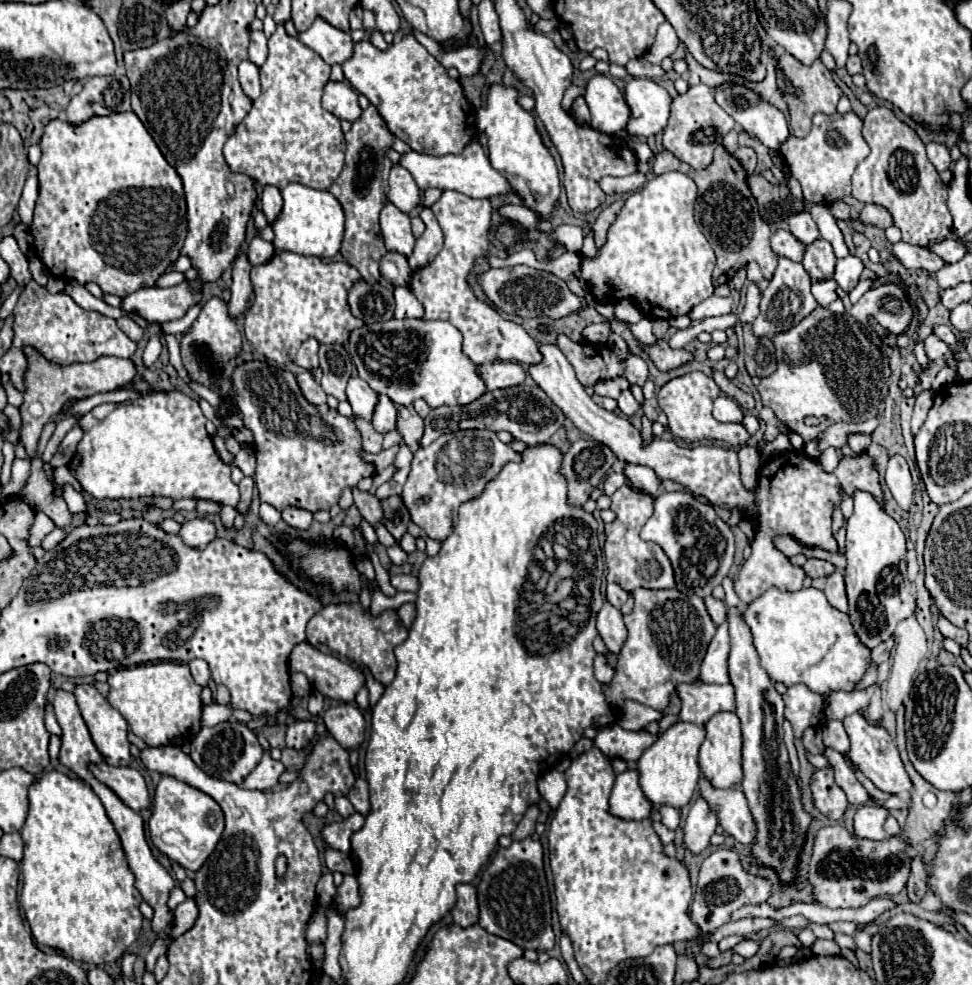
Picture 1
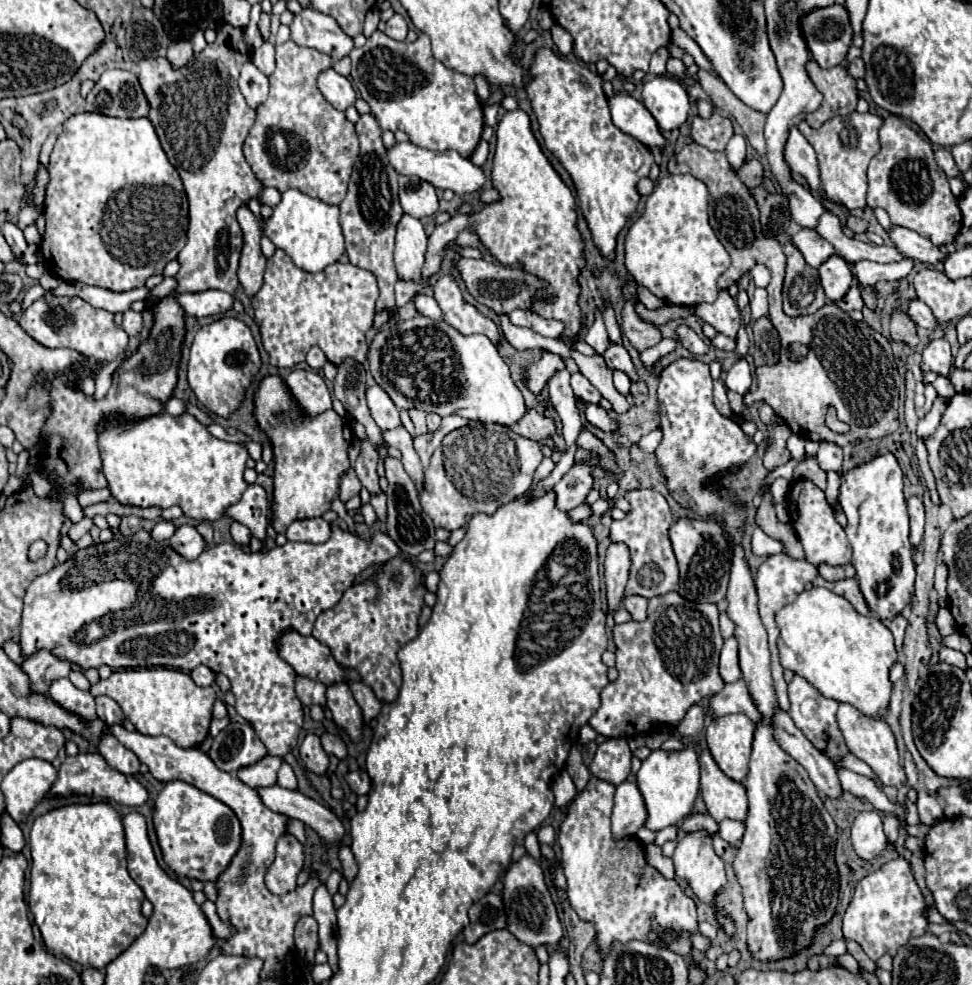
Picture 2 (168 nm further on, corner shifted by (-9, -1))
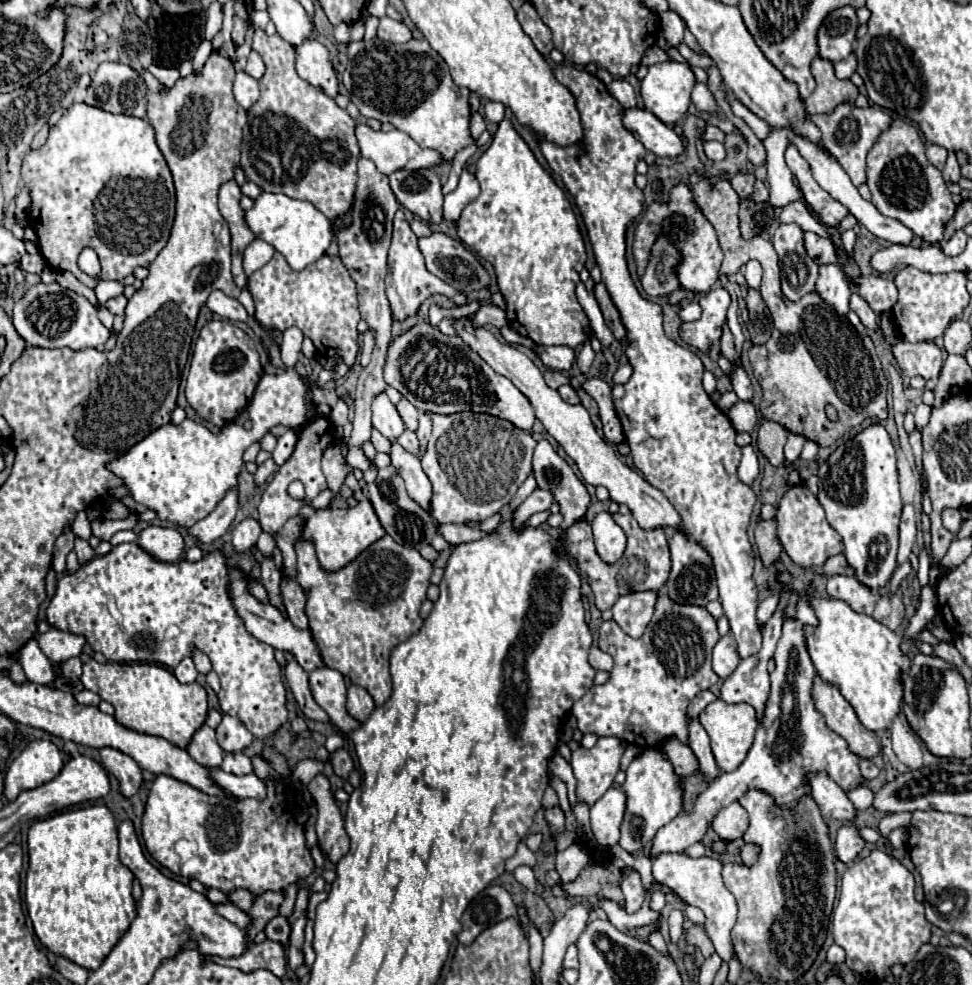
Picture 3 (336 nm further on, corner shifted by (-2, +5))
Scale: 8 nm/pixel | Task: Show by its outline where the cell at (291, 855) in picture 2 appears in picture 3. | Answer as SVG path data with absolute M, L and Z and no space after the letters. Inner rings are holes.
M158 775L150 787L146 811L142 817L142 837L146 843L148 853L172 873L180 873L178 855L174 853L174 843L180 839L194 839L198 843L198 853L204 859L202 873L196 879L204 887L216 887L224 893L232 889L248 889L250 893L264 893L264 891L284 891L290 883L304 879L312 873L314 861L310 851L304 845L304 829L294 821L292 803L286 797L274 793L274 785L266 781L268 797L264 801L258 799L242 799L240 803L232 797L212 797L206 795L188 783L182 783L168 775Z

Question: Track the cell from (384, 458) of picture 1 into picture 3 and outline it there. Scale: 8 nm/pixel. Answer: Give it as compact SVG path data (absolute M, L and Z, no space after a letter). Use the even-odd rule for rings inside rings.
M400 399L400 403L396 405L402 421L406 423L406 429L410 431L416 431L418 427L418 409L408 401L408 399Z

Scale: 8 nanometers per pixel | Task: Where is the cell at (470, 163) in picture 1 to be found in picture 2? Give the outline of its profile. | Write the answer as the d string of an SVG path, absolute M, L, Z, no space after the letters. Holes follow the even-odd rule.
M409 141L395 143L387 149L389 163L399 175L415 175L423 181L429 181L435 189L451 189L455 193L473 193L479 191L485 183L485 175L481 167L475 167L469 159L457 155L457 151L427 151Z

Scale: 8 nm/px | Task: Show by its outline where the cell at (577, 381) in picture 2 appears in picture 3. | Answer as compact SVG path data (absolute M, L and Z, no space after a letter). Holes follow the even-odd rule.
M550 369L544 373L544 379L546 379L546 385L550 385L552 389L556 389L556 387L560 387L564 383L570 383L570 377L568 375L558 373L558 371L550 371Z

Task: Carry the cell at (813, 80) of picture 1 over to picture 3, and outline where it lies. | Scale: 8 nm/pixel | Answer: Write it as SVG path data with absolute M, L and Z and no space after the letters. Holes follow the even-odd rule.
M816 57L810 65L812 75L816 79L814 93L804 99L806 113L832 113L842 103L854 103L858 97L858 89L852 81L842 81L834 75L834 67L830 61Z

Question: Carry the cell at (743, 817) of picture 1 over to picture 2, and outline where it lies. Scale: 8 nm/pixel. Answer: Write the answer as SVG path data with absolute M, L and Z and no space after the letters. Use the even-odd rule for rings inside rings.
M709 749L701 751L699 765L701 765L701 795L705 799L707 811L717 819L717 823L721 823L721 819L725 817L745 821L747 811L745 787L729 779L719 769Z

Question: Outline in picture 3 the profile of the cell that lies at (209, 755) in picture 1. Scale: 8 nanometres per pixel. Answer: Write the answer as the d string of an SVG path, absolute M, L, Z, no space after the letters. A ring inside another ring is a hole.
M222 715L222 721L216 727L216 739L226 753L238 753L252 745L252 733L242 725L242 721L230 715Z

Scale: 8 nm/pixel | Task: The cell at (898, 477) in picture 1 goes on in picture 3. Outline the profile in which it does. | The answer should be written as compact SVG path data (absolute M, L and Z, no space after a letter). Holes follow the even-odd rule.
M910 503L904 505L902 521L900 521L900 547L898 547L898 565L902 565L912 547L916 543L916 521L914 521L914 507Z

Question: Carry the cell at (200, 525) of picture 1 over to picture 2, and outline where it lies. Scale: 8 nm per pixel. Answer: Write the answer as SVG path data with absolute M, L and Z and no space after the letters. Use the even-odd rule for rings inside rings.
M181 525L169 539L167 545L173 547L181 557L185 557L187 561L193 561L201 555L201 551L205 549L205 541L203 537L195 531L195 527L191 525Z

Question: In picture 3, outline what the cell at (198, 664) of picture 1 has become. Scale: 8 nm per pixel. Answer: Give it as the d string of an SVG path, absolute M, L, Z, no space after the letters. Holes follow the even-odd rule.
M190 657L182 659L180 665L174 669L174 675L176 675L176 679L178 679L180 683L194 683L196 677L198 677L198 671L196 671L196 667L194 667L194 661L192 661Z

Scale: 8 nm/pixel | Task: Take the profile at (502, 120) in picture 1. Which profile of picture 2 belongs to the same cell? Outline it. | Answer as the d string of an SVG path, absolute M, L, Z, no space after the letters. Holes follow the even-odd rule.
M517 109L505 113L497 127L497 149L493 157L491 181L499 191L499 201L487 203L473 215L453 215L447 223L435 227L433 235L429 237L423 275L431 277L439 269L445 255L443 249L457 237L457 233L465 229L473 231L499 263L521 263L525 273L531 273L547 283L545 289L535 293L531 311L543 319L561 321L565 331L559 339L571 347L581 329L581 309L577 303L581 285L577 279L585 267L585 243L577 229L575 197L543 155L537 139L531 133L529 115L525 111ZM549 297L555 297L555 301L547 303Z

